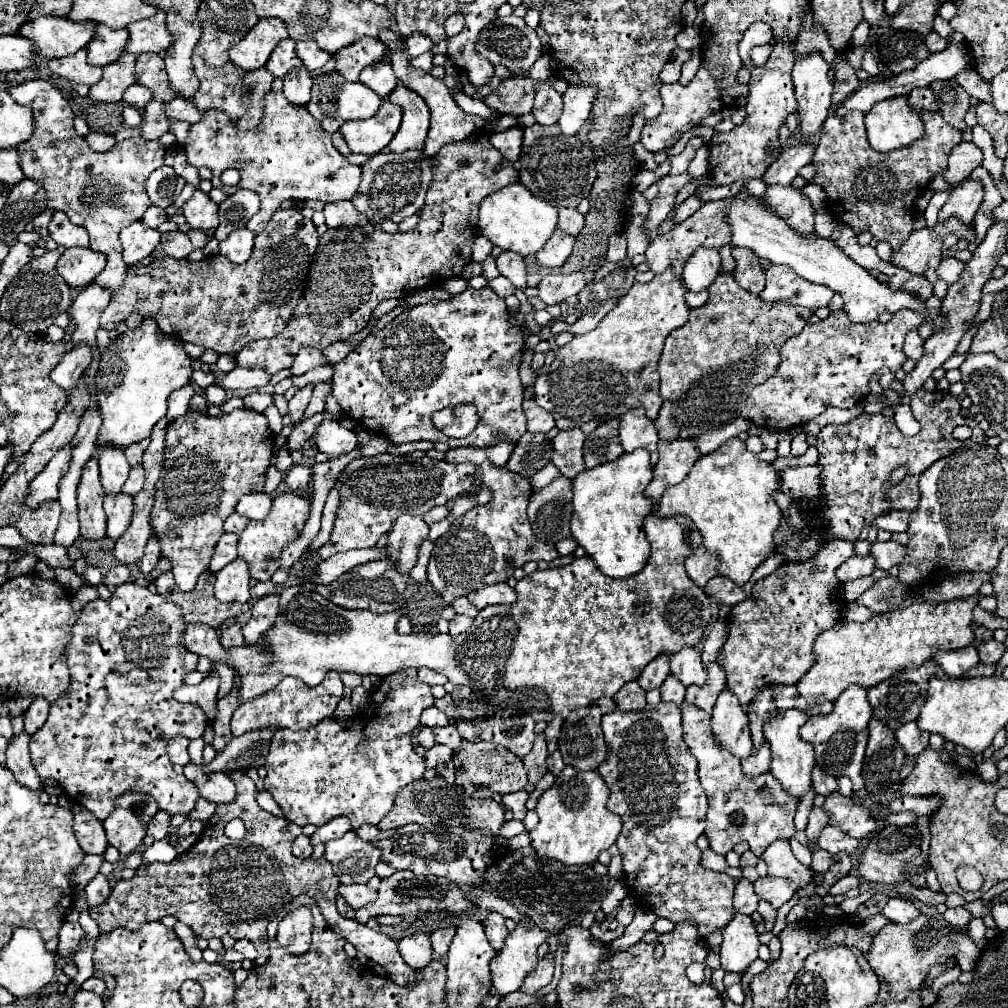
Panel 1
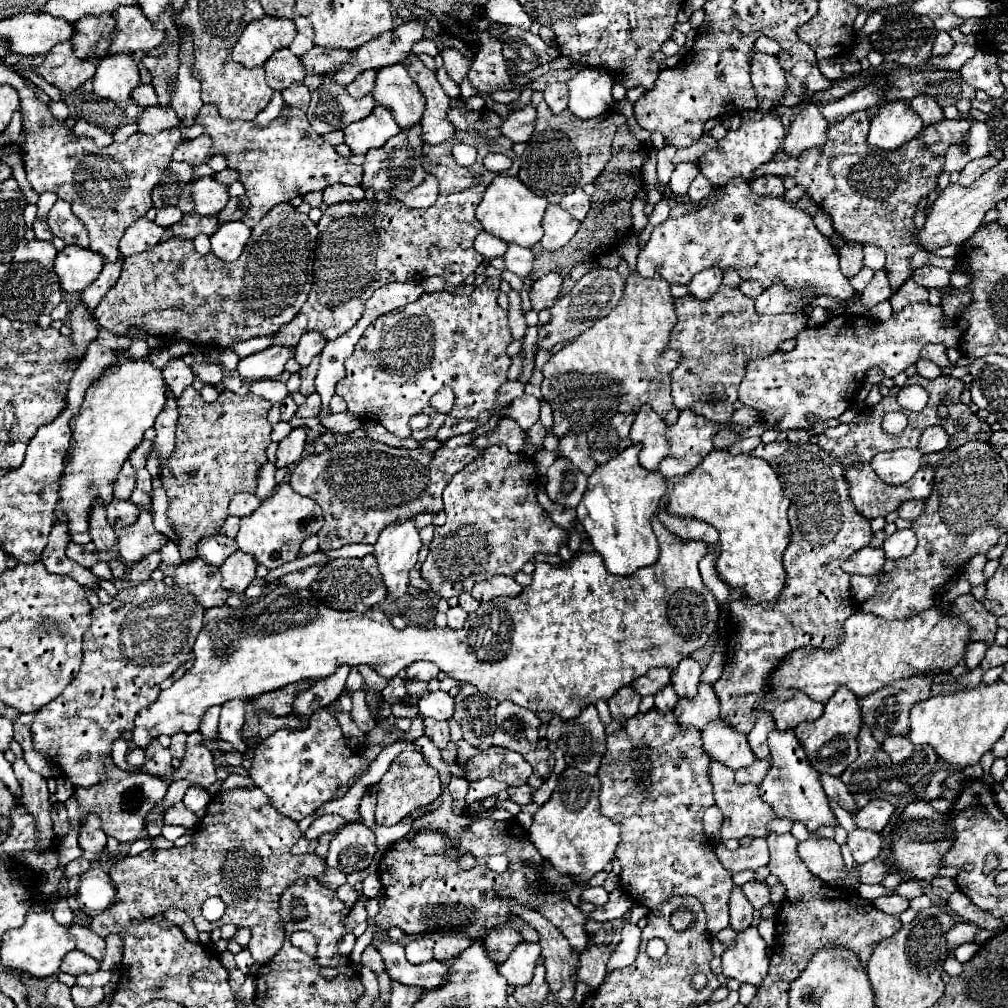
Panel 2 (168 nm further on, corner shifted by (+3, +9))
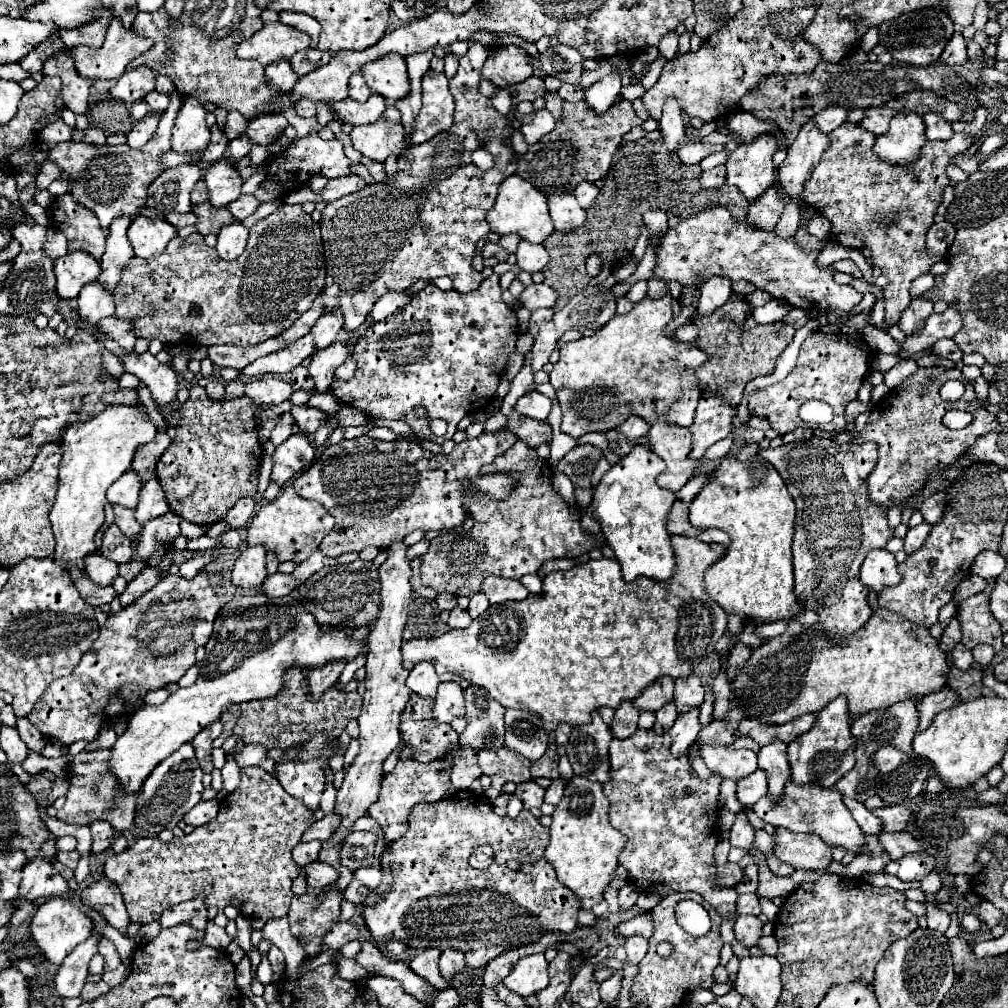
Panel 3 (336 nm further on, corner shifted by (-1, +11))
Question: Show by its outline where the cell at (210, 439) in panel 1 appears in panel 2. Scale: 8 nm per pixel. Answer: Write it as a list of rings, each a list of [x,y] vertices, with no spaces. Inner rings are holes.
[[[187,386],[177,400],[179,404],[179,428],[177,428],[177,444],[169,458],[161,462],[161,482],[169,498],[167,516],[175,522],[175,530],[181,534],[179,552],[183,562],[197,558],[197,542],[205,536],[219,534],[227,514],[227,506],[237,492],[255,492],[257,472],[267,462],[267,446],[271,444],[271,424],[267,420],[267,412],[273,406],[269,400],[247,392],[245,396],[237,396],[229,390],[223,390],[215,402],[205,402],[193,386]]]

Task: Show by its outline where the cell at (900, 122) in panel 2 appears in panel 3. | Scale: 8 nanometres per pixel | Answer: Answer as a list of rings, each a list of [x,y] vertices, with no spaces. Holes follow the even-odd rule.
[[[901,110],[889,122],[887,134],[875,138],[875,154],[893,164],[909,164],[917,160],[919,150],[925,146],[923,118],[915,112]]]

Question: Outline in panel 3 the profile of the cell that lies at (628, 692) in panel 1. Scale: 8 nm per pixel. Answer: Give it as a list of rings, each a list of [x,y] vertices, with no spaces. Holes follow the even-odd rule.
[[[623,700],[621,706],[615,710],[615,720],[611,724],[615,738],[629,738],[637,730],[639,710],[635,710],[633,700]]]

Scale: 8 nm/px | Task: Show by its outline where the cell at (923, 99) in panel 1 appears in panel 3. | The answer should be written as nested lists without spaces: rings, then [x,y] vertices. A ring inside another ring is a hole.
[[[925,114],[923,116],[925,120],[925,136],[927,140],[949,140],[953,136],[953,130],[951,130],[951,124],[941,118],[941,114]]]

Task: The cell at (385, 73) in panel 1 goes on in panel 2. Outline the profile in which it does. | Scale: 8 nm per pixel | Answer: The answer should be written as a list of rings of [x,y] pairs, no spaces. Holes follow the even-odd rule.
[[[365,70],[365,72],[361,72],[361,74],[347,86],[347,92],[349,92],[353,98],[363,98],[363,96],[367,96],[367,94],[373,90],[373,84],[375,84],[375,72],[377,72],[377,70]]]

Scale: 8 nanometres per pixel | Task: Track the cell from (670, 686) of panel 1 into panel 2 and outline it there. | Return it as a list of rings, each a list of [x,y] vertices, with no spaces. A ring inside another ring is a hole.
[[[669,684],[669,688],[663,688],[663,692],[659,692],[659,696],[655,696],[655,710],[657,712],[671,712],[675,708],[677,700],[679,700],[679,696],[675,696],[675,690]]]

